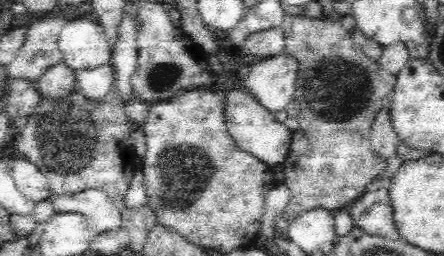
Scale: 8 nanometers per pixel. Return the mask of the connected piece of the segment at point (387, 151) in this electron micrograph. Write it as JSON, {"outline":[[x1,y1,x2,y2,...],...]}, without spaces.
{"outline":[[388,97,384,101,382,109,378,111,378,115,374,119,374,125,372,125,372,145,386,159,390,159,396,153,396,145,400,141,400,137,398,137,398,133,394,129,390,111,392,111,392,101]]}

